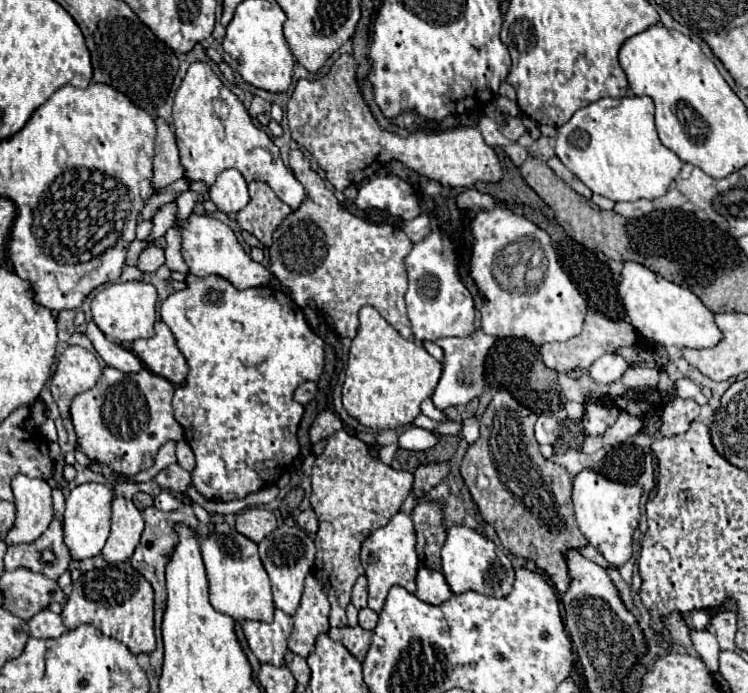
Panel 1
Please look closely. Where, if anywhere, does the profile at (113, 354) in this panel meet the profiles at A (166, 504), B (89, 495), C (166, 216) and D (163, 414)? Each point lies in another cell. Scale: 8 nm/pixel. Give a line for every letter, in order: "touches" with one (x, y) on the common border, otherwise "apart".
A: apart
B: apart
C: apart
D: touches (125, 371)

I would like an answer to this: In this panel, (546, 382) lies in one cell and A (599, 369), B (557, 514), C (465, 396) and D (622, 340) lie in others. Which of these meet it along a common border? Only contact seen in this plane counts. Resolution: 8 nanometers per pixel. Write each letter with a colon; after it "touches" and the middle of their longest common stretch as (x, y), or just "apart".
A: apart
B: touches (519, 402)
C: touches (485, 363)
D: touches (545, 364)

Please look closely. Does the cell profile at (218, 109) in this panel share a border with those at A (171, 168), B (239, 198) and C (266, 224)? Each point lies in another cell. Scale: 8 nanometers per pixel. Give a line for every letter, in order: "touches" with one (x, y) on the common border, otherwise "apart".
A: touches (178, 152)
B: touches (228, 169)
C: touches (274, 192)

